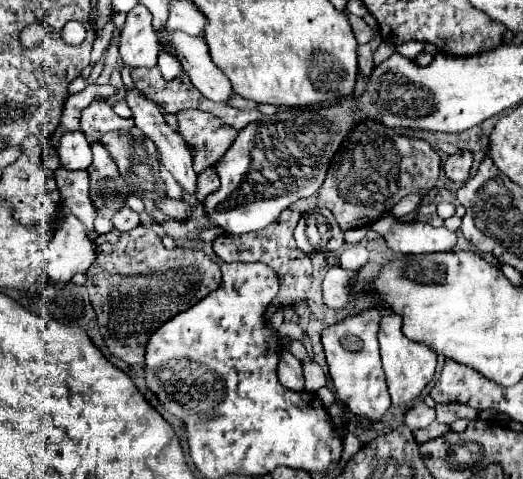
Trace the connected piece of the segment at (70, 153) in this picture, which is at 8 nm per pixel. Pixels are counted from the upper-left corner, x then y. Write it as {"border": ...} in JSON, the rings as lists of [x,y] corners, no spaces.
{"border":[[[63,132],[57,154],[61,160],[61,166],[67,170],[85,170],[91,162],[91,146],[81,132]]]}

